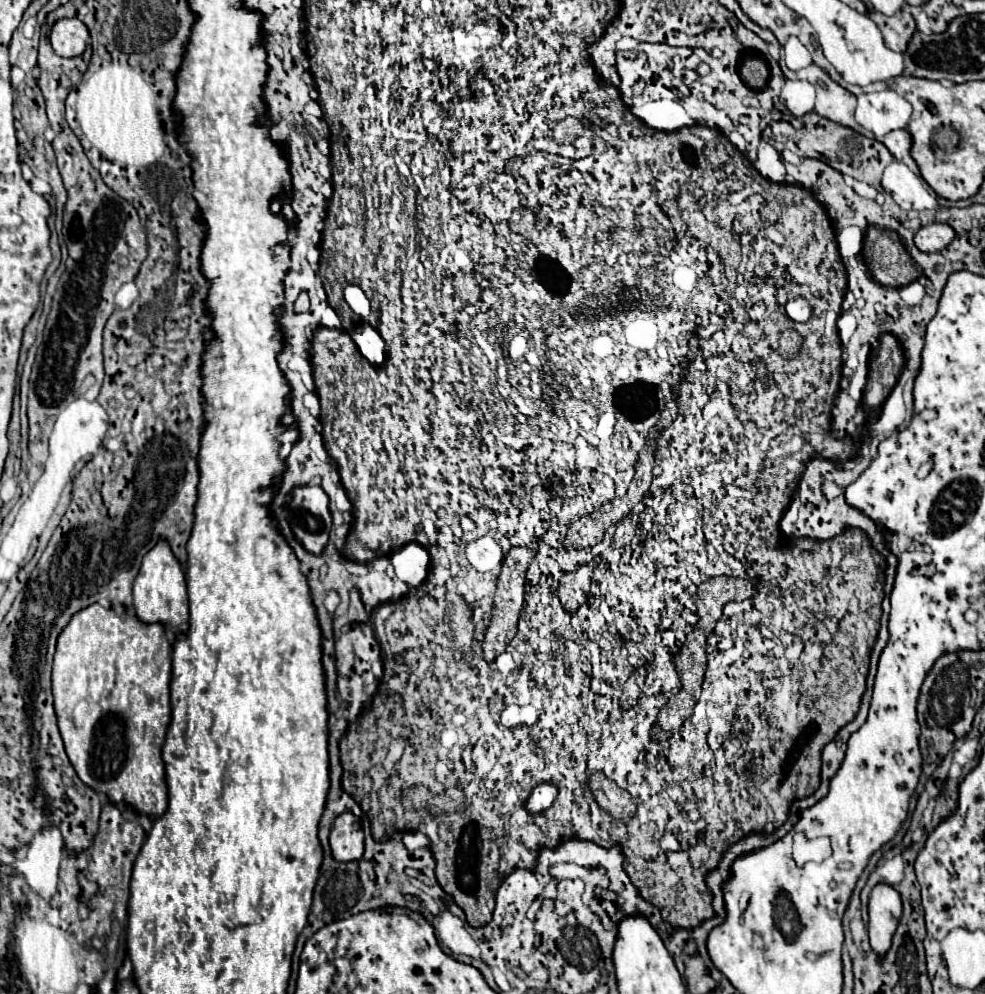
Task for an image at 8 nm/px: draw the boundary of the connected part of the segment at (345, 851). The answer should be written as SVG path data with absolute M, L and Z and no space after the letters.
M341 813L335 819L329 845L335 861L359 861L363 857L363 829L353 813Z

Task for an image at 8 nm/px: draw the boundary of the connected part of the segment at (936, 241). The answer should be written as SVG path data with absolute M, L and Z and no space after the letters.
M931 223L915 233L915 245L923 253L943 251L955 237L955 231L945 223Z

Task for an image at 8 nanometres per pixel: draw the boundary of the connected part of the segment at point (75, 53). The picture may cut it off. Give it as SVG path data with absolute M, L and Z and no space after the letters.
M77 17L59 19L51 29L51 47L61 57L79 57L87 49L89 29Z

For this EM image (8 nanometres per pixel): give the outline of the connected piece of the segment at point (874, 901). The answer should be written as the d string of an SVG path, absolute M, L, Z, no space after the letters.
M879 883L869 895L869 939L877 955L885 955L901 917L901 895L895 887Z

